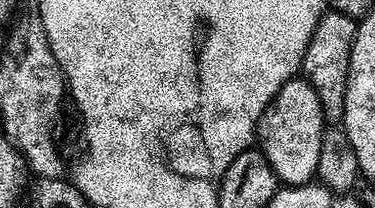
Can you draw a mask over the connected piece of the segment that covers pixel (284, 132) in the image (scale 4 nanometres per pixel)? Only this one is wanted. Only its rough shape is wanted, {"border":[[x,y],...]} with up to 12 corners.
{"border":[[305,79],[274,94],[255,140],[282,185],[316,177],[327,117]]}

